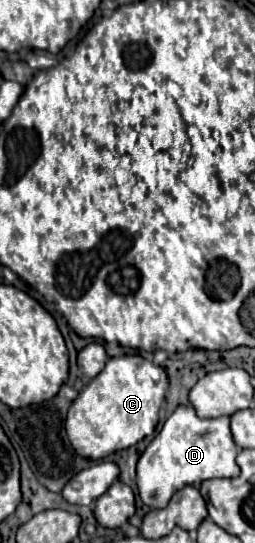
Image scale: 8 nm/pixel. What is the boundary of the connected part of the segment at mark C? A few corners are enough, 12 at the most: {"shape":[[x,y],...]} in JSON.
{"shape":[[109,358],[79,392],[65,430],[101,460],[153,434],[167,372]]}

